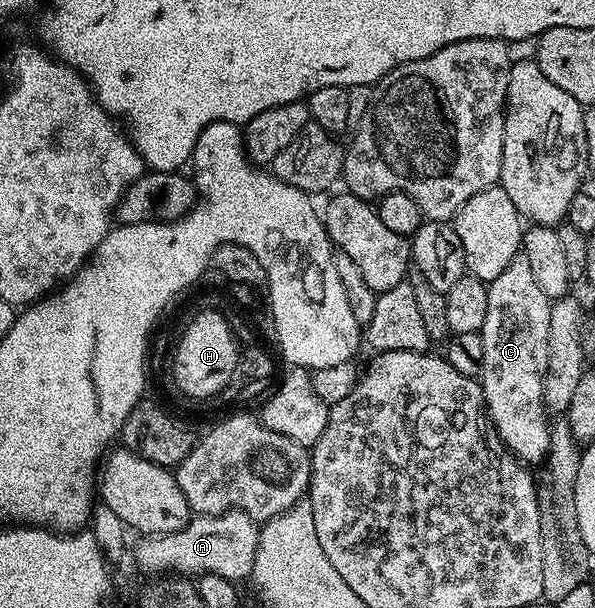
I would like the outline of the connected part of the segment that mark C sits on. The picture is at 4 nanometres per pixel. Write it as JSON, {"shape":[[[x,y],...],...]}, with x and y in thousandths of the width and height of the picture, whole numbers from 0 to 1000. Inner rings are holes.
{"shape":[[[871,418],[859,438],[852,438],[839,457],[820,462],[820,469],[818,523],[812,523],[807,544],[812,556],[812,602],[805,630],[815,650],[815,671],[849,735],[884,765],[908,765],[923,747],[926,706],[926,684],[913,655],[913,622],[919,615],[919,576],[926,549],[926,497],[899,465],[892,438],[879,418]]]}

